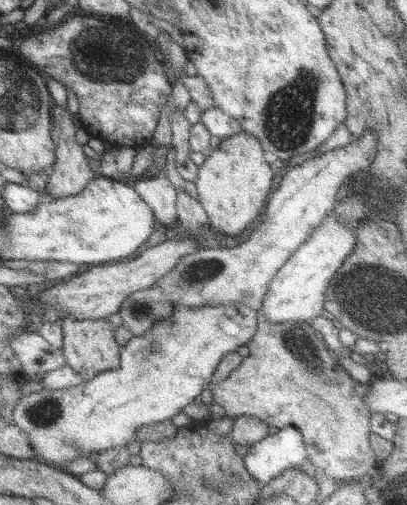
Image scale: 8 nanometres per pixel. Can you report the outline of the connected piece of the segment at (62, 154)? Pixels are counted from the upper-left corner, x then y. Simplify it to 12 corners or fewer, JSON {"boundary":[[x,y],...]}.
{"boundary":[[53,104],[44,199],[82,192],[96,177],[74,140],[76,120]]}

